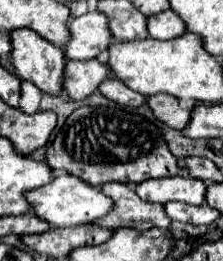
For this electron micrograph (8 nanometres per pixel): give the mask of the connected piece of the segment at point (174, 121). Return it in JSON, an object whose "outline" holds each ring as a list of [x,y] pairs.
{"outline":[[[157,95],[149,97],[147,105],[153,109],[155,117],[173,129],[185,129],[191,121],[191,109],[183,109],[177,97],[171,95]]]}

